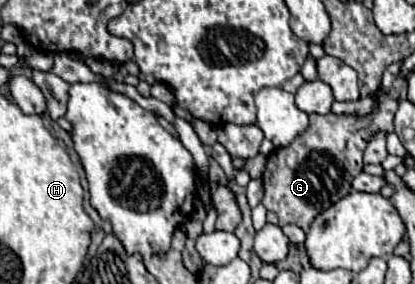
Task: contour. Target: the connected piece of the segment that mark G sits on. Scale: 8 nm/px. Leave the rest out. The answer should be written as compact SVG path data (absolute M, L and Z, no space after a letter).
M389 96L389 100L379 100L379 106L375 112L365 114L365 116L337 116L333 112L321 116L321 114L309 114L309 130L299 134L287 148L277 148L271 152L267 158L267 168L263 174L263 186L265 186L265 196L263 196L263 206L271 212L277 214L279 226L285 224L295 224L301 230L307 232L311 220L327 210L333 202L341 200L351 192L351 182L353 178L363 170L363 150L367 142L377 134L377 132L391 132L393 124L393 114L395 114L395 104L397 100Z

